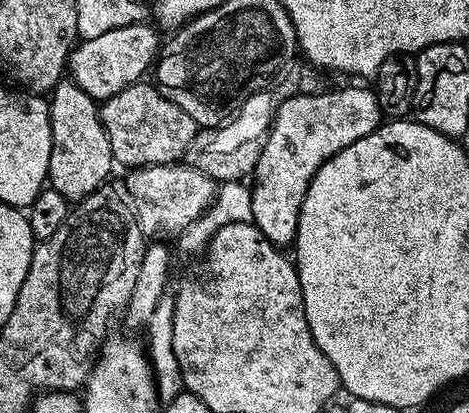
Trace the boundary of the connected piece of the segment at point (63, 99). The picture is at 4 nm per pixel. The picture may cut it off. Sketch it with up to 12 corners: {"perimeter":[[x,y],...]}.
{"perimeter":[[62,80],[47,185],[75,204],[114,167],[100,108]]}

